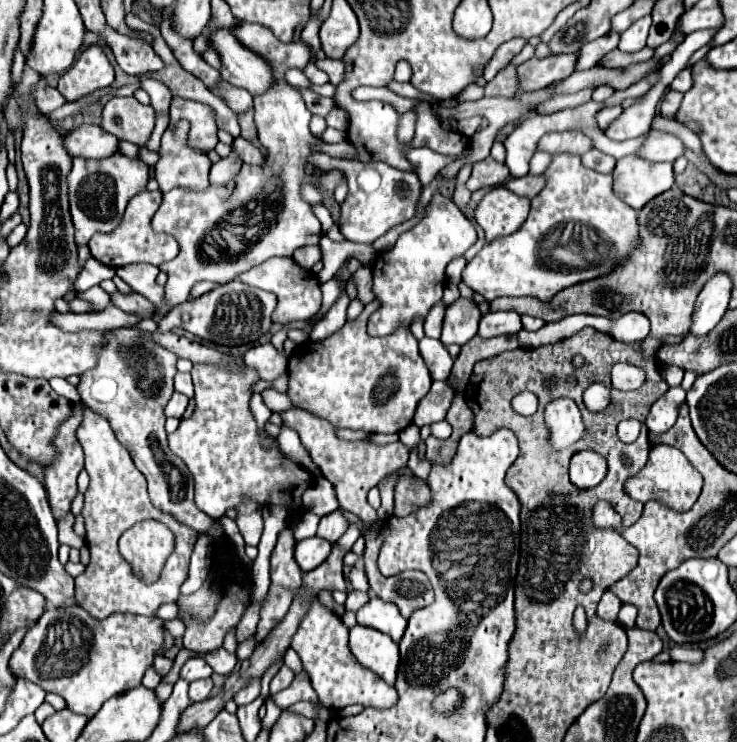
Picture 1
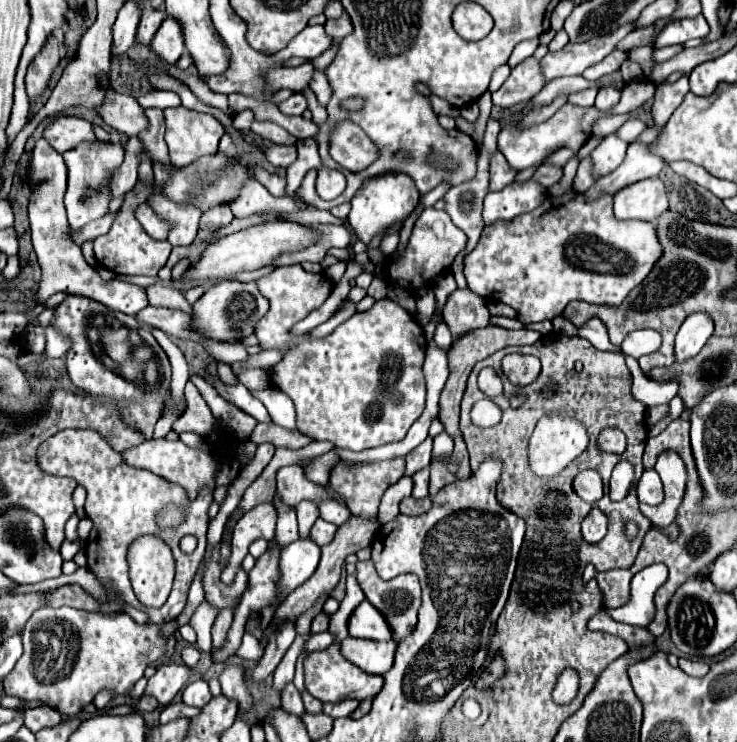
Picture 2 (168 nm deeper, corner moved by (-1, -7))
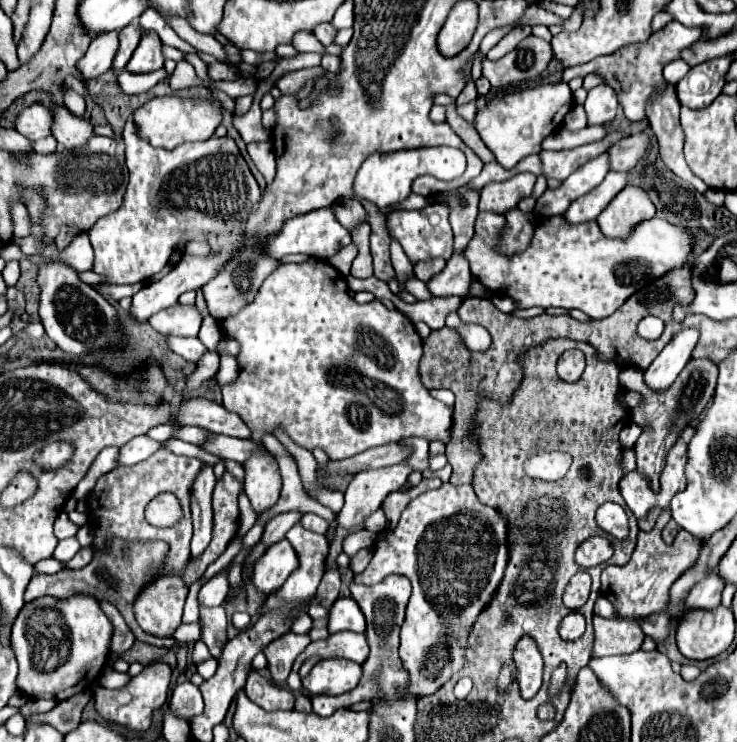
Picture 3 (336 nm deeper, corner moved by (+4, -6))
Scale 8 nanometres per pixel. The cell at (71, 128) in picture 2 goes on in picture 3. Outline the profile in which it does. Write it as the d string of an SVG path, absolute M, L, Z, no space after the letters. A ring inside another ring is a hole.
M36 103L20 111L16 119L16 131L28 137L30 141L38 141L38 139L46 139L52 135L52 123L54 123L52 111Z

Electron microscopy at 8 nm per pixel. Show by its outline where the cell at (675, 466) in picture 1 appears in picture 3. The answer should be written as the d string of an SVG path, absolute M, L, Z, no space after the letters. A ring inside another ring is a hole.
M690 359L686 363L686 367L682 369L682 373L678 375L678 379L666 391L650 391L650 387L646 387L646 383L642 383L642 375L644 373L638 367L626 367L620 373L620 385L624 389L638 391L642 395L642 401L634 409L630 409L632 421L644 429L644 433L636 441L634 449L636 449L636 459L638 459L638 471L648 475L652 491L658 493L660 491L658 479L660 479L662 467L666 465L666 453L674 445L674 441L678 439L682 429L686 425L690 425L690 421L698 419L702 409L712 399L716 381L718 381L718 365L710 363L708 359Z

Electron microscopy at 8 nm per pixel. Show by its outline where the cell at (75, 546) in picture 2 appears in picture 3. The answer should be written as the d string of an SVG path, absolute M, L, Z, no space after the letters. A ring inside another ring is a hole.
M60 513L56 523L54 523L54 533L58 539L68 539L68 537L76 537L78 525L74 525L66 513Z

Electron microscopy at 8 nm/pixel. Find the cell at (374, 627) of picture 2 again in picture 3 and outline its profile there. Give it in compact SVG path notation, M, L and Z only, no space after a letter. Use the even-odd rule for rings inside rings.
M348 597L348 599L336 599L336 603L328 611L328 631L338 633L338 631L354 631L354 633L364 633L366 631L366 619L362 615L362 609L358 603Z

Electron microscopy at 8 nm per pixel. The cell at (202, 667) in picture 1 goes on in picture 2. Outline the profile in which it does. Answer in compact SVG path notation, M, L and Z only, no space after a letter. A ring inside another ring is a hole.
M163 664L157 668L157 672L149 678L145 696L153 696L159 700L161 706L167 706L173 702L177 692L187 684L189 676L193 672L187 666L177 666L177 664Z

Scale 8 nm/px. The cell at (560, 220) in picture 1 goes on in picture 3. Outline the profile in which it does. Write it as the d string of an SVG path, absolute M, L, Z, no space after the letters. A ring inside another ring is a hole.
M478 215L476 235L464 249L472 275L488 291L514 299L518 309L580 309L590 319L604 319L612 315L634 291L682 265L692 247L692 235L686 227L672 225L658 217L642 221L626 239L610 239L600 231L596 221L576 225L566 223L564 215L554 215L540 219L528 247L510 257L500 253L504 227L504 215Z

